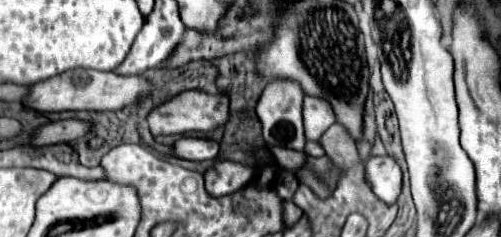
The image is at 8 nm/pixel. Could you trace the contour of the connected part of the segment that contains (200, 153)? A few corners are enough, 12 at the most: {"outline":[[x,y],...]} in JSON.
{"outline":[[179,138],[175,156],[183,160],[209,160],[219,142],[207,138]]}

